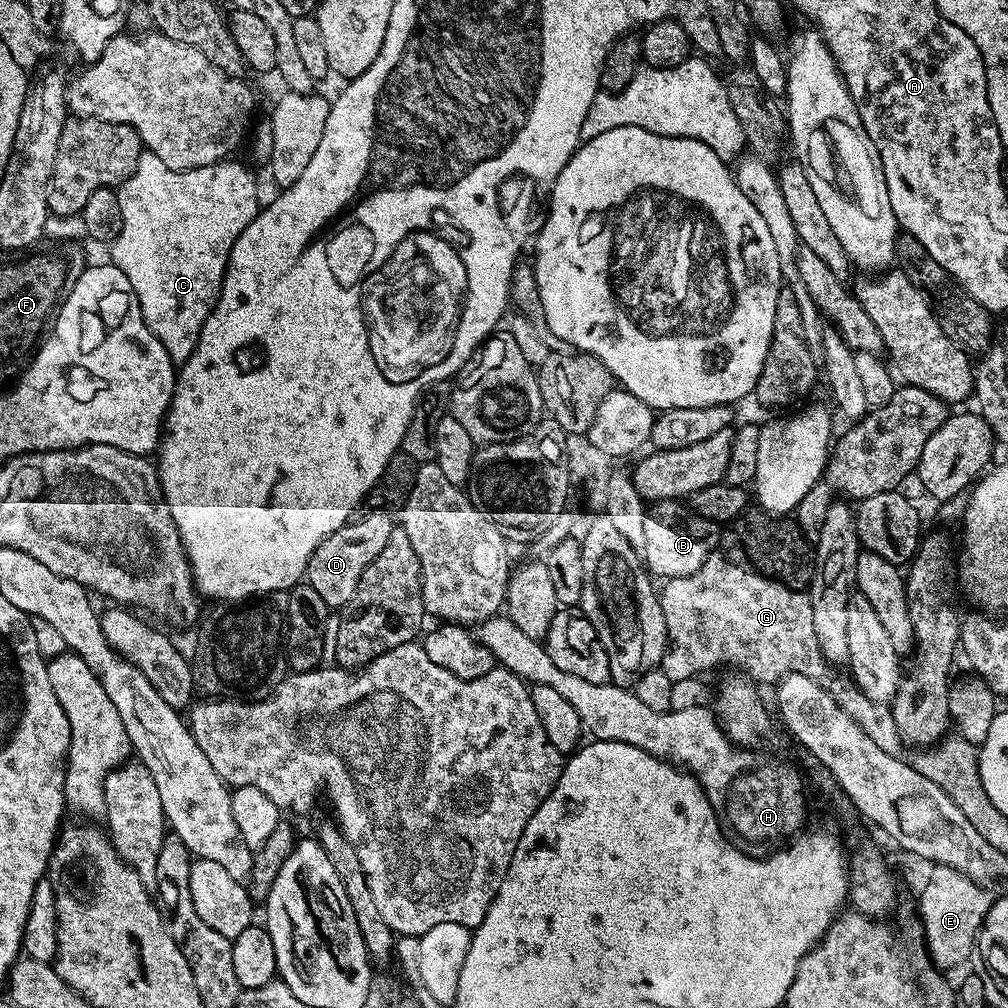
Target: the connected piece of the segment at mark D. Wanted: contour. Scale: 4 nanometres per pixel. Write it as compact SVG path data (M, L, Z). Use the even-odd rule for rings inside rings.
M376 511L380 512L372 512L361 520L353 519L334 534L327 536L310 558L306 573L307 587L313 588L318 598L322 598L322 602L328 604L329 609L343 609L344 605L350 602L350 598L354 598L366 566L370 566L370 562L374 562L374 558L382 554L386 538L390 538L390 534L394 531L391 518L384 513L387 511Z

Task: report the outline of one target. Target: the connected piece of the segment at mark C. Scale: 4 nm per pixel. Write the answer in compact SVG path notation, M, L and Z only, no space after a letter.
M144 150L140 153L134 174L118 188L122 230L110 245L110 260L122 270L122 274L126 274L126 278L130 278L130 286L134 286L146 326L150 326L158 342L166 346L170 358L177 365L186 363L196 349L202 326L220 297L234 242L262 207L262 199L256 193L255 178L242 165L232 162L225 158L218 164L189 172L175 172L162 162L162 158Z

